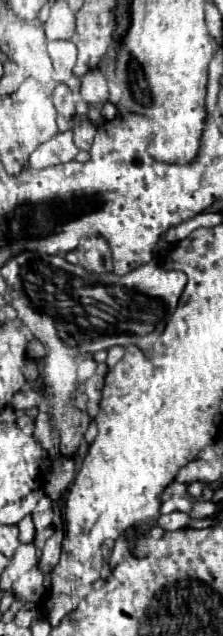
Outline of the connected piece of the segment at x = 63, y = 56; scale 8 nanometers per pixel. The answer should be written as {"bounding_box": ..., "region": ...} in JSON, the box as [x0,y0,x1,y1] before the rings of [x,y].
{"bounding_box":[47,40,79,92],"region":[[[69,40],[47,42],[47,54],[53,64],[53,80],[67,84],[75,92],[79,84],[79,80],[71,72],[75,64],[75,46]]]}

